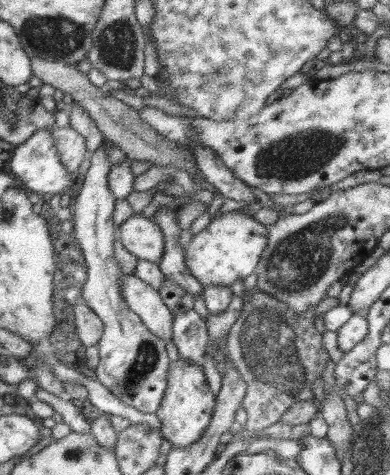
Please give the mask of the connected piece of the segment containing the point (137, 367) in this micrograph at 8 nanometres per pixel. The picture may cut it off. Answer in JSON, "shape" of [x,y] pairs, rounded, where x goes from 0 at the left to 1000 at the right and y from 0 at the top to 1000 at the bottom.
{"shape":[[[262,301],[236,326],[236,343],[218,366],[210,398],[179,434],[190,467],[185,488],[226,562],[223,589],[210,606],[213,634],[264,676],[264,703],[249,722],[254,766],[241,781],[249,800],[313,848],[364,869],[397,869],[410,861],[428,817],[438,756],[431,752],[423,718],[385,701],[359,667],[328,646],[310,611],[315,573],[292,533],[300,499],[300,476],[287,463],[295,415],[282,404],[274,381],[282,356],[272,303]]]}

